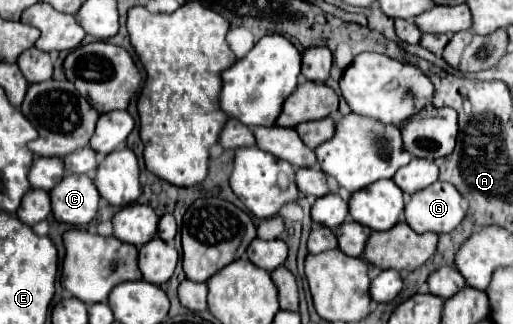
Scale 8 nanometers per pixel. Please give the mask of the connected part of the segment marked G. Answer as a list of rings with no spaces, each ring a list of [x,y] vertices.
[[[441,180],[411,194],[409,202],[405,204],[405,222],[419,234],[451,232],[463,218],[463,196],[453,184]]]

